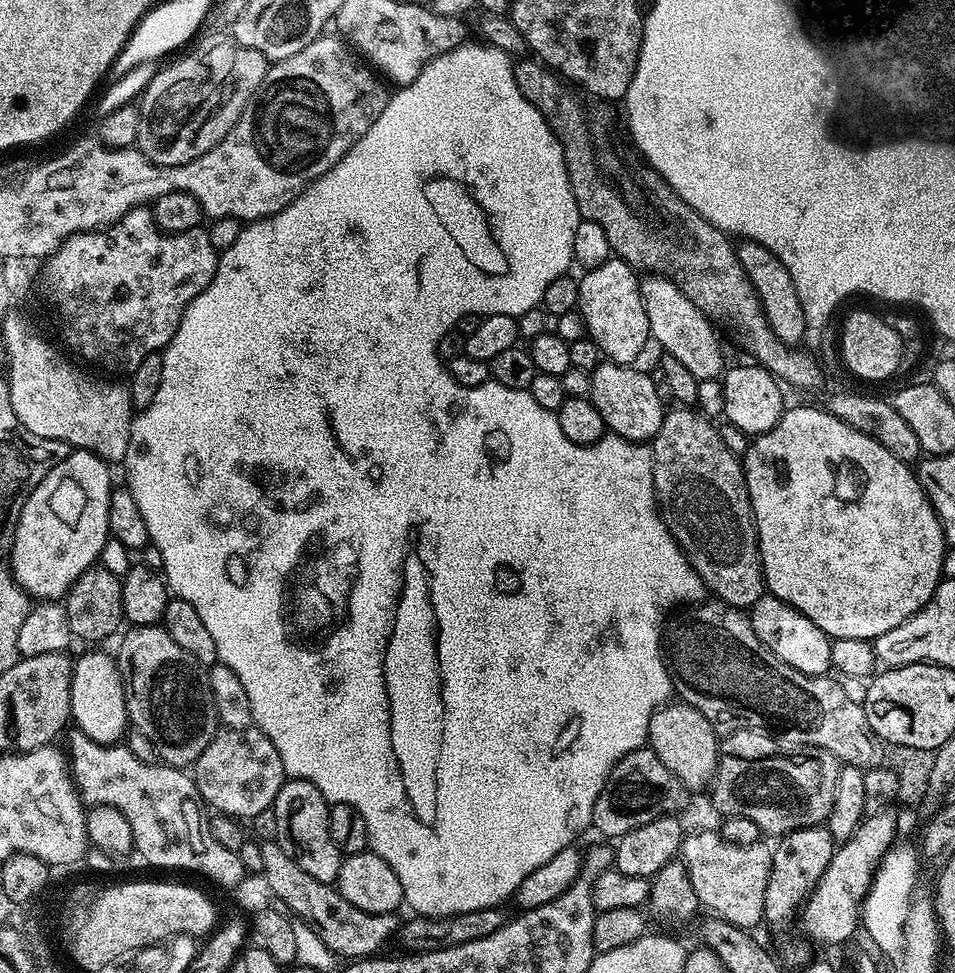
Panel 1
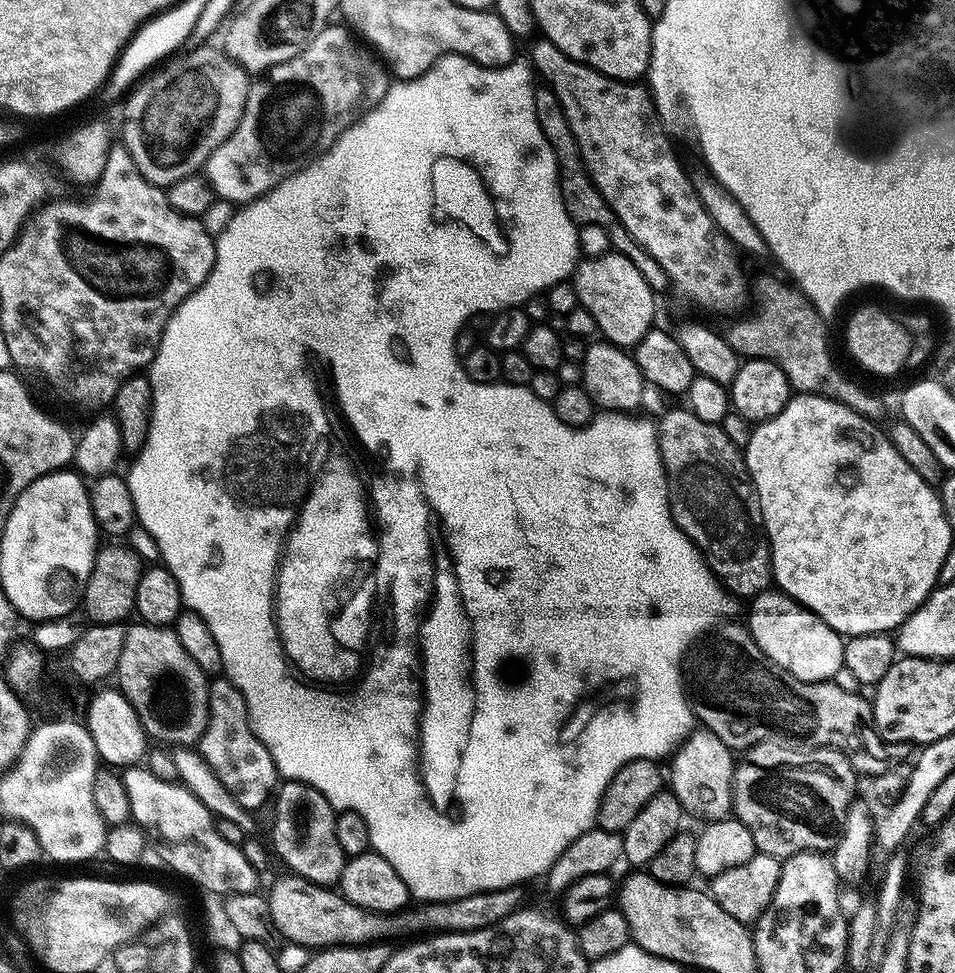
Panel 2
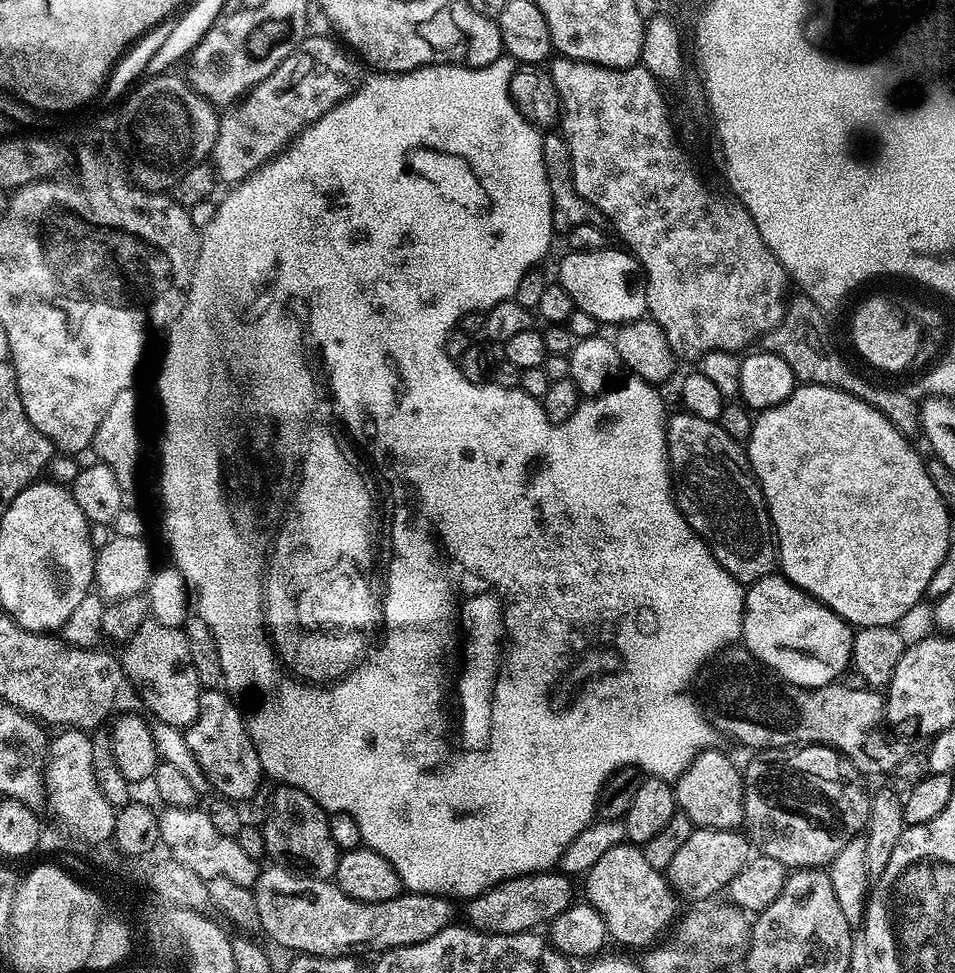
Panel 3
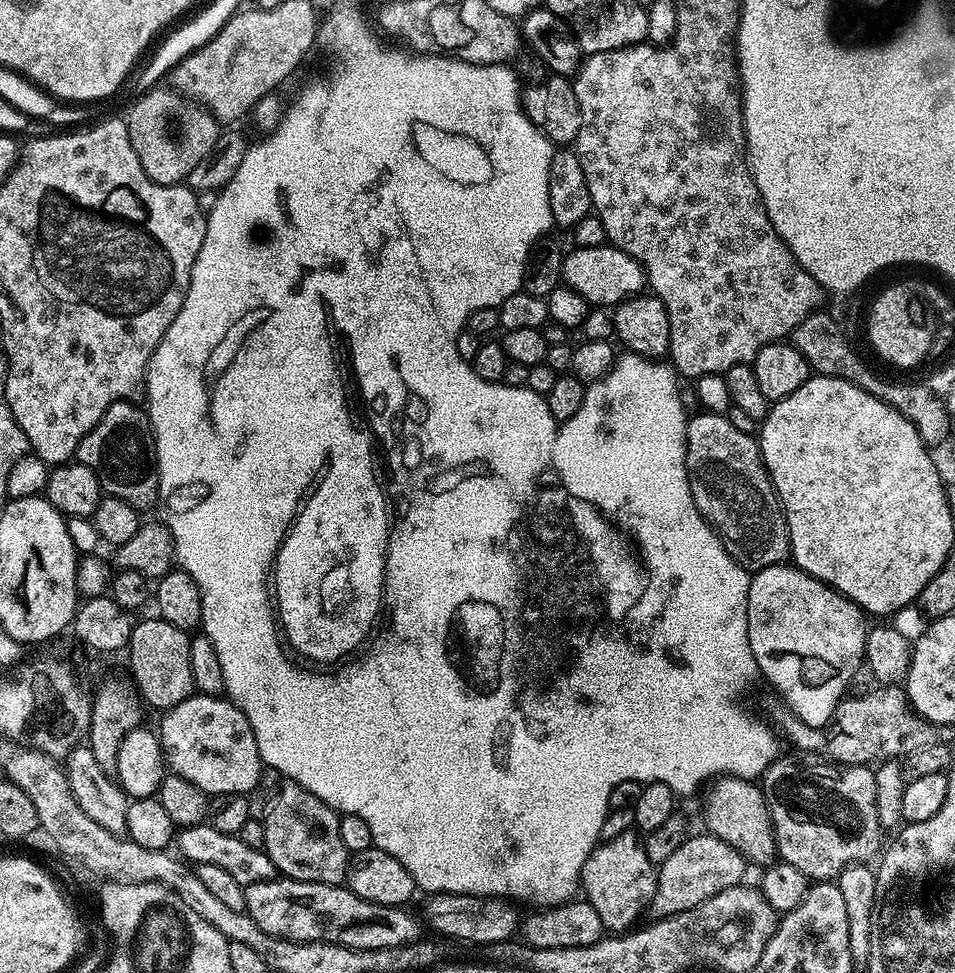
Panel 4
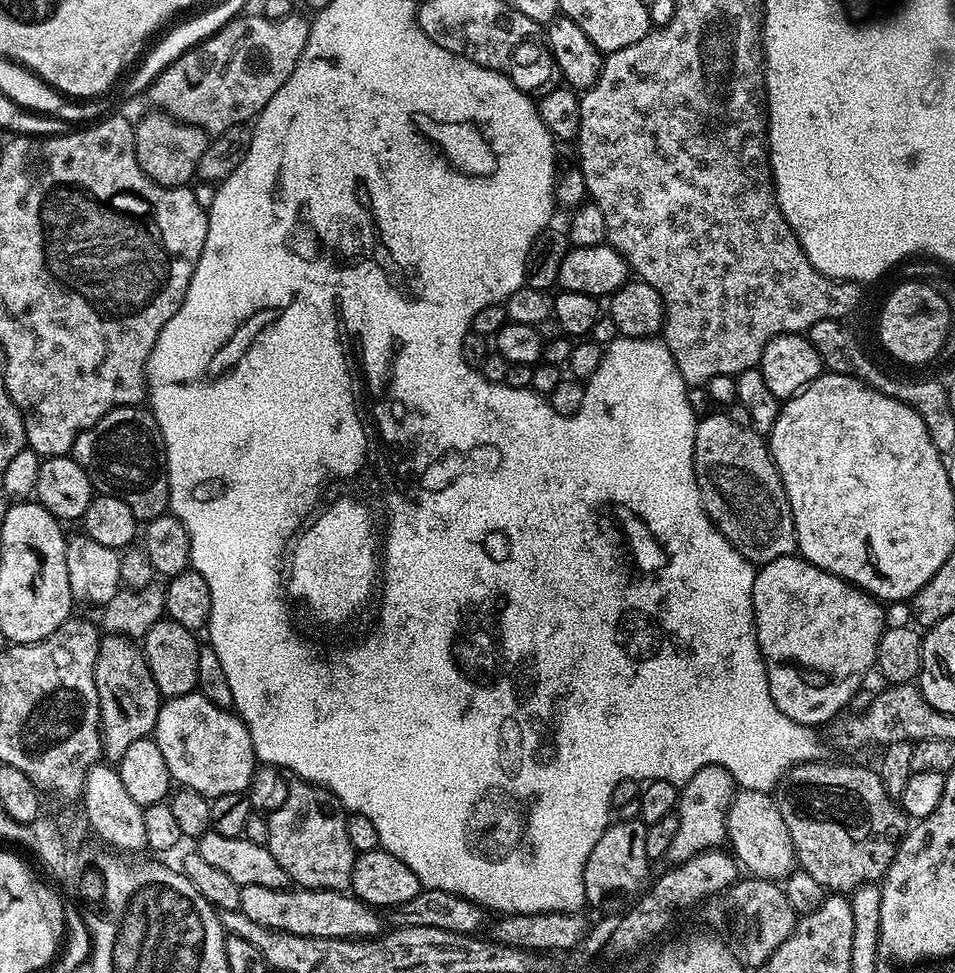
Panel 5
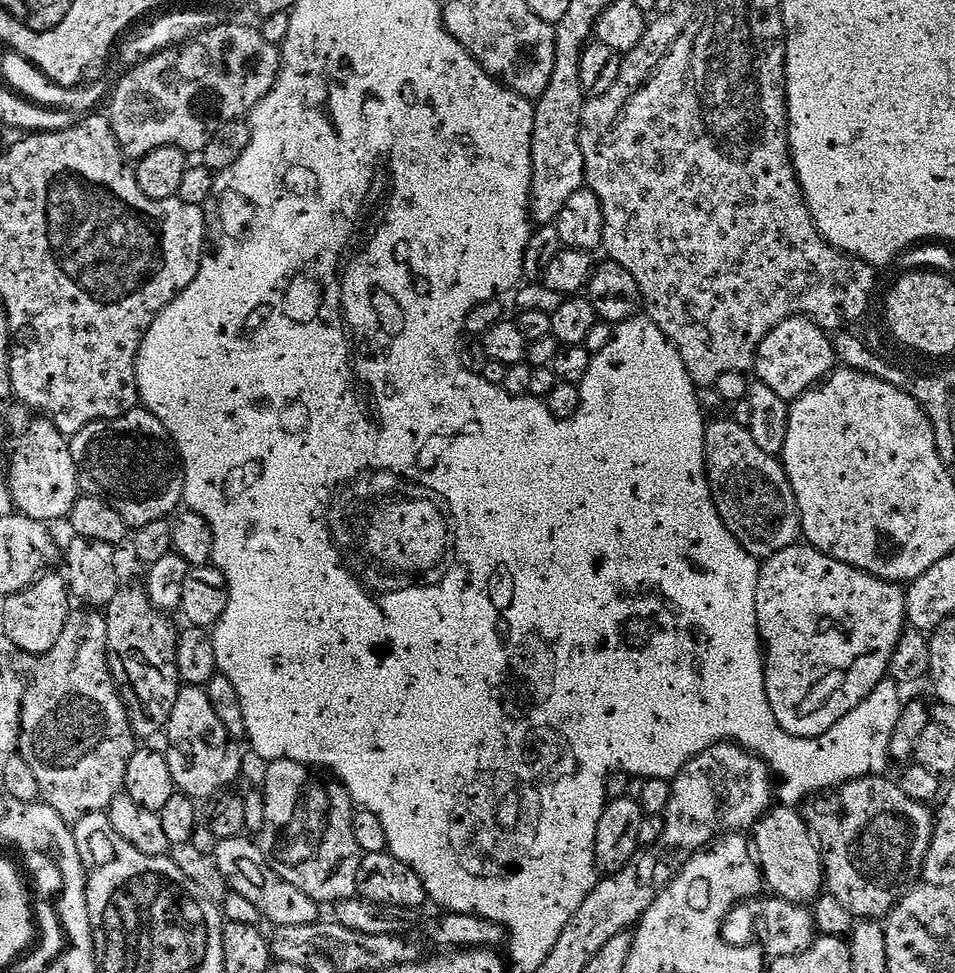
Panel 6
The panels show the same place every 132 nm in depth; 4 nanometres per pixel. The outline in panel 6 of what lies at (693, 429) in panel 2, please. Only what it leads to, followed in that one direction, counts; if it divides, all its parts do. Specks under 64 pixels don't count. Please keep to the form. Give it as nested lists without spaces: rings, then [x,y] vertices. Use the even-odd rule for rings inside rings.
[[[731,418],[713,419],[704,426],[704,472],[708,475],[708,485],[714,506],[730,534],[738,538],[741,546],[750,555],[763,558],[797,543],[801,535],[800,512],[796,509],[794,490],[784,472],[783,463],[777,457],[766,454],[750,438],[747,426],[734,422]]]

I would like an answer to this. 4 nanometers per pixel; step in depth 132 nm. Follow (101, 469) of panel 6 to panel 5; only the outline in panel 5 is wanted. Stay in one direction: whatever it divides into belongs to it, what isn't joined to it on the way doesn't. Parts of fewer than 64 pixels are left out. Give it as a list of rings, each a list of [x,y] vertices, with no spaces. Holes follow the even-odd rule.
[[[144,406],[115,408],[103,416],[94,426],[84,429],[72,443],[72,459],[82,466],[90,478],[93,489],[101,496],[122,498],[130,510],[134,510],[137,521],[147,522],[165,515],[168,507],[168,459],[164,449],[162,430],[156,421],[156,415]]]

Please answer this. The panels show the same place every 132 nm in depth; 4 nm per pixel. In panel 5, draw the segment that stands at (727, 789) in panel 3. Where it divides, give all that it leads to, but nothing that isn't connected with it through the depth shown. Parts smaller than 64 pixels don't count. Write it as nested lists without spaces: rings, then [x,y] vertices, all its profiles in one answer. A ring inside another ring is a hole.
[[[737,791],[732,806],[728,811],[728,838],[732,844],[731,851],[737,861],[749,868],[753,877],[762,880],[787,881],[797,867],[794,842],[786,822],[782,822],[780,809],[776,807],[773,797],[766,792]]]

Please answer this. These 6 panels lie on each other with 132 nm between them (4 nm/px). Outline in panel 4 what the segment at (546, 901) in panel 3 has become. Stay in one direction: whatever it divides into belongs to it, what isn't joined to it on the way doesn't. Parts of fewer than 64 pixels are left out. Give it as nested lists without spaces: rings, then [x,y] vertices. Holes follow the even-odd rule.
[[[438,892],[427,897],[428,918],[434,931],[468,944],[500,944],[511,941],[522,924],[522,913],[511,899],[471,892]]]

